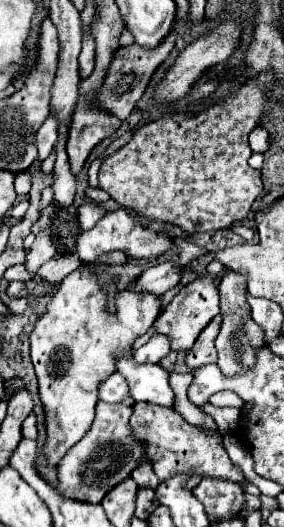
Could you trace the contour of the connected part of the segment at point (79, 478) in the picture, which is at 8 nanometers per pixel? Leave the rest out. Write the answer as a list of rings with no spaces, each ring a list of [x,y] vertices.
[[[100,401],[96,405],[96,419],[90,431],[58,463],[56,491],[62,497],[82,503],[100,503],[106,497],[106,493],[114,489],[118,483],[126,481],[138,465],[150,461],[146,455],[146,447],[132,437],[132,429],[128,423],[130,415],[132,407],[124,403],[108,405]]]

